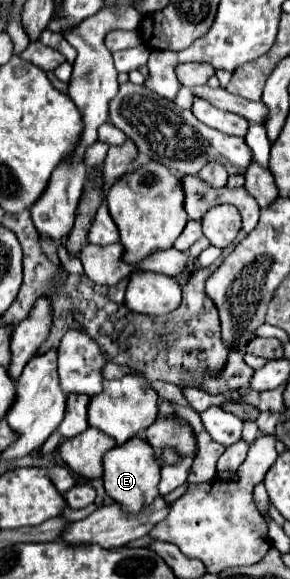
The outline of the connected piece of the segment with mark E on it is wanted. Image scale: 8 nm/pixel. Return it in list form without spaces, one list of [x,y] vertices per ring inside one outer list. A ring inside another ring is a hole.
[[[134,437],[128,439],[124,445],[114,447],[102,457],[104,467],[104,487],[106,493],[124,507],[128,513],[138,513],[140,509],[148,507],[158,493],[158,481],[160,481],[160,467],[156,465],[156,455],[146,439]]]

